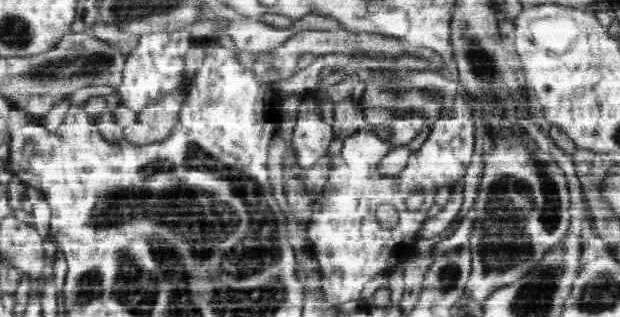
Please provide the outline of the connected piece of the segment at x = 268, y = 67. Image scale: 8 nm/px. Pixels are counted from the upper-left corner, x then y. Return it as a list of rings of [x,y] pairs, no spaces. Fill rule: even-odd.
[[[300,30],[296,34],[292,34],[282,46],[274,48],[268,52],[260,52],[256,54],[256,62],[251,68],[258,73],[258,76],[262,77],[272,87],[279,80],[290,80],[298,68],[299,57],[312,50],[316,54],[328,54],[328,53],[342,53],[350,56],[350,59],[356,59],[356,56],[360,56],[361,62],[369,63],[384,63],[385,61],[402,60],[402,58],[412,58],[412,60],[418,60],[418,54],[409,48],[401,40],[386,37],[378,34],[370,34],[360,32],[350,32],[350,30],[337,30],[336,32],[327,30]],[[270,80],[276,80],[276,82],[270,82]]]

